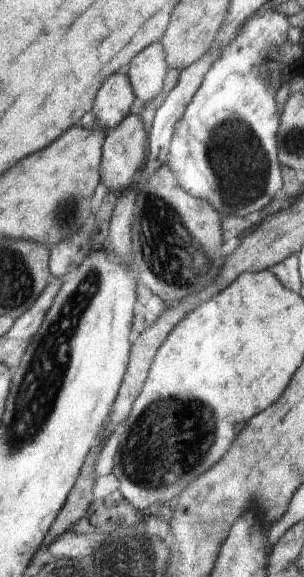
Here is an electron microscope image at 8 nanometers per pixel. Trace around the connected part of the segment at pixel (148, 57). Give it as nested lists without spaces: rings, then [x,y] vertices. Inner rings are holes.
[[[153,43],[151,47],[147,47],[147,51],[141,51],[139,55],[135,55],[135,63],[131,63],[129,75],[131,75],[130,82],[133,84],[141,104],[150,102],[162,93],[165,73],[167,73],[166,54],[161,43]]]

